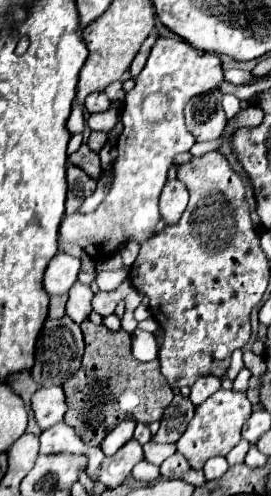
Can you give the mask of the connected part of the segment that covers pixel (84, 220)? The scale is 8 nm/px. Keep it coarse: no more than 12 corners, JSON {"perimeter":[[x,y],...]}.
{"perimeter":[[157,37],[121,105],[115,181],[61,221],[93,259],[153,237],[183,107],[223,81],[217,53]]}

